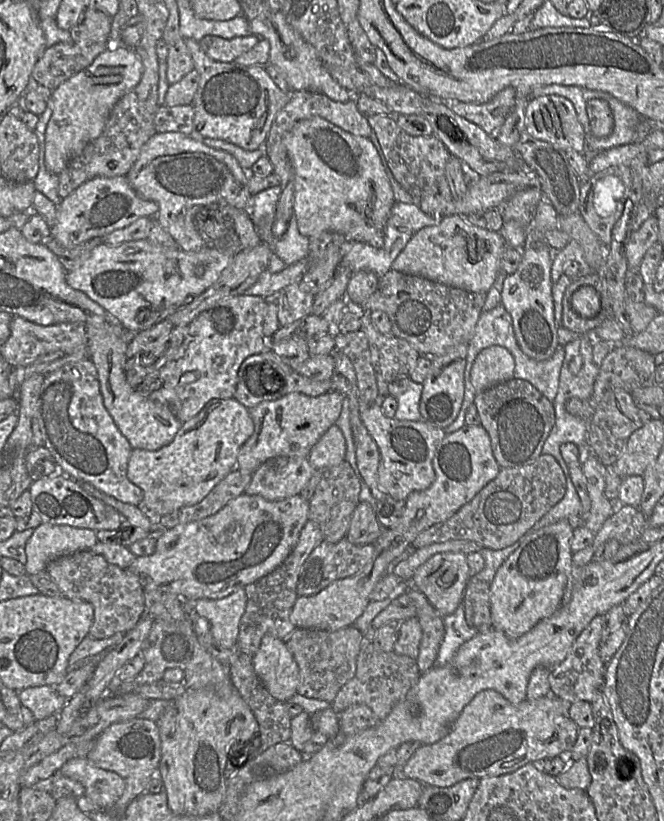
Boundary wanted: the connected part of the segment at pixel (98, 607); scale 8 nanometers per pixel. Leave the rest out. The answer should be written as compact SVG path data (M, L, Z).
M90 550L77 551L52 560L46 570L63 596L92 604L94 618L88 634L95 639L108 638L118 632L127 633L145 616L144 579L129 569L110 564L101 555L94 554Z

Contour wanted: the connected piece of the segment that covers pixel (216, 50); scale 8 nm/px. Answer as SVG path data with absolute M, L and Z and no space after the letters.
M255 35L225 39L218 36L205 36L199 40L204 53L219 62L233 62L235 59L255 46L260 39Z

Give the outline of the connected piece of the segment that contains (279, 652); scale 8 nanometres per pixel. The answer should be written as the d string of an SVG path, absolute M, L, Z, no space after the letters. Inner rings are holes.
M265 635L252 656L254 672L269 693L286 702L297 692L299 667L287 645L277 637Z

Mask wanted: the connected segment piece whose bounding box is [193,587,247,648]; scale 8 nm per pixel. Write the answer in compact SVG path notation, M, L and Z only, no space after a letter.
M245 588L234 591L222 599L199 599L193 611L206 619L214 639L224 647L237 647L240 619L245 612Z

